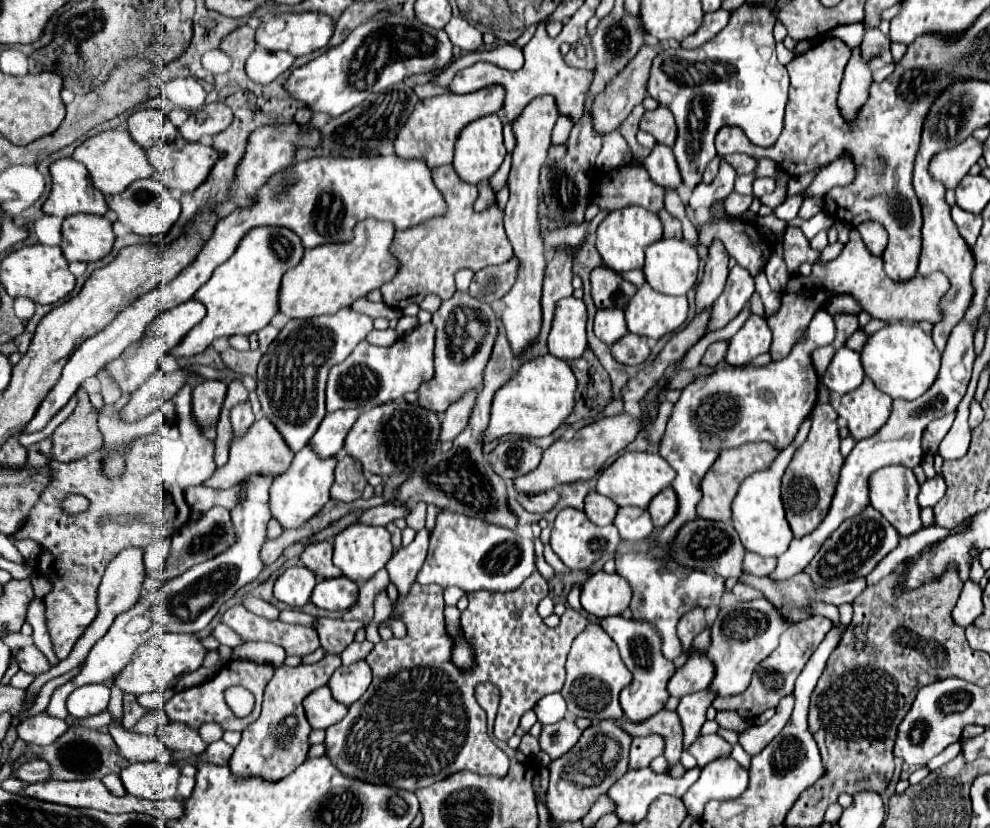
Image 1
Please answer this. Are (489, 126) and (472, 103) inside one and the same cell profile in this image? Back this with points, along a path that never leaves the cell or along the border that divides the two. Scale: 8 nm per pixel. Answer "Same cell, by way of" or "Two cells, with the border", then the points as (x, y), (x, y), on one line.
Two cells, with the border (453, 164), (455, 144), (462, 129), (465, 129), (472, 121), (477, 121), (480, 117), (496, 114)

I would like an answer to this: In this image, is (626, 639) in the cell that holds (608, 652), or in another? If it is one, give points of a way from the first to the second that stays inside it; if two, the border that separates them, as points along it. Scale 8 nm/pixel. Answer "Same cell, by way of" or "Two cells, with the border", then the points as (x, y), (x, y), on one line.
Two cells, with the border (598, 621), (602, 629), (610, 636), (610, 639), (616, 643), (622, 661), (632, 672), (632, 682), (622, 690)

